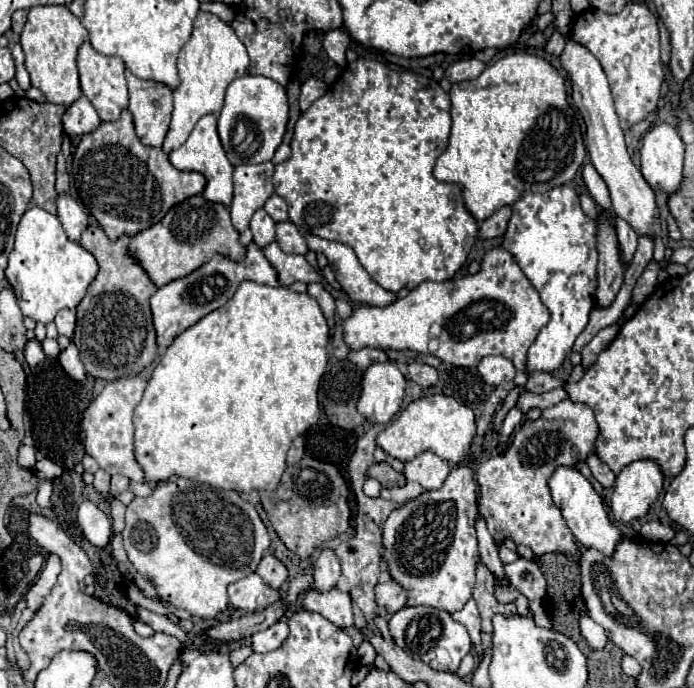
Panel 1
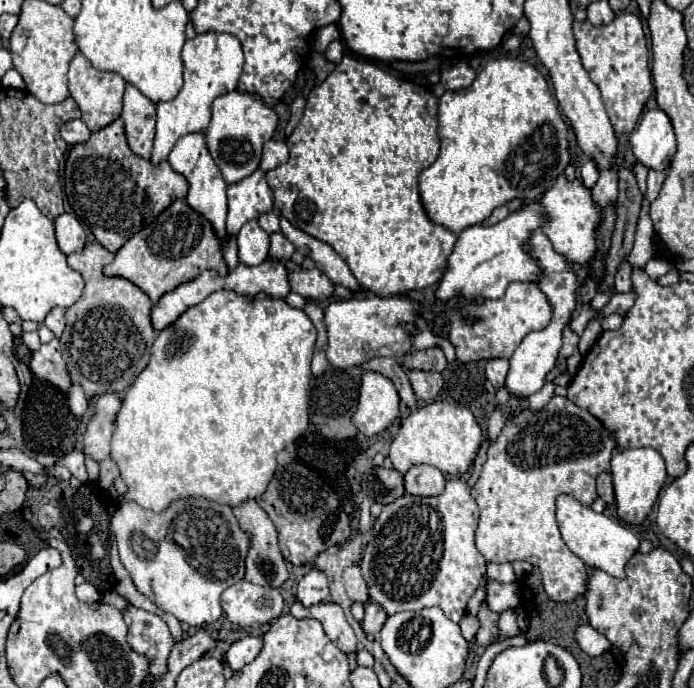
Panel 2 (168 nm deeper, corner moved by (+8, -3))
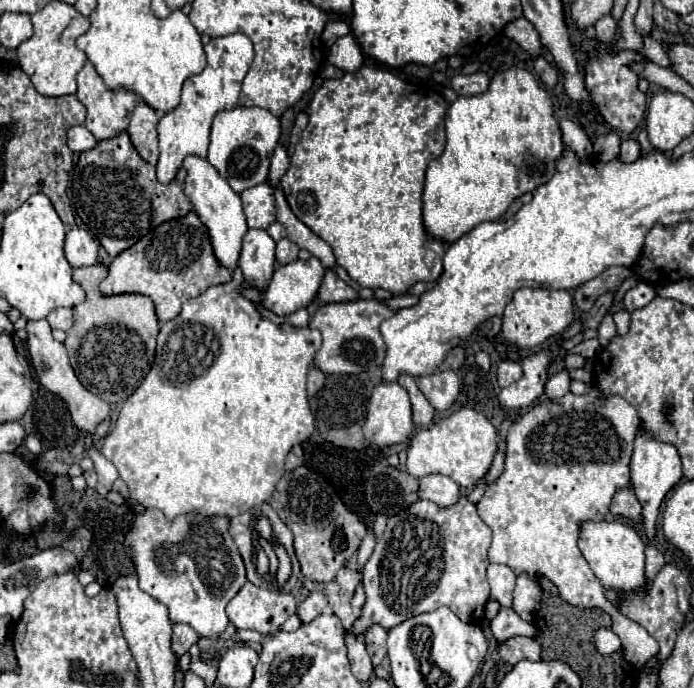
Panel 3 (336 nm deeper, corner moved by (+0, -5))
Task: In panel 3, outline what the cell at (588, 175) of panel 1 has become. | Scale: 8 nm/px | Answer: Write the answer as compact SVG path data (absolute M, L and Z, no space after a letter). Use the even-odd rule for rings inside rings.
M617 132L599 136L599 138L593 142L595 156L597 156L597 158L603 158L603 162L615 158L615 156L619 154L619 146L621 146L621 138L619 138Z

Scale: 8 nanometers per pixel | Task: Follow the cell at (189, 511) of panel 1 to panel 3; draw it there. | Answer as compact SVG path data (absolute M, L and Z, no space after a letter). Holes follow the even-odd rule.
M147 510L145 514L137 514L133 530L125 538L127 554L135 562L141 590L151 594L153 598L157 598L169 608L169 620L173 624L177 622L189 624L205 638L215 638L227 628L229 620L225 614L225 606L247 582L241 554L233 538L229 536L227 528L229 528L229 520L219 516L209 518L203 514L185 514L185 516L179 516L177 520L167 520L163 512Z

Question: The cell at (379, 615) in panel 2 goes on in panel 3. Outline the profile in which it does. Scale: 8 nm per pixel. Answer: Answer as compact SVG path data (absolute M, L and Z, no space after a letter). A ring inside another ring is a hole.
M373 624L367 632L365 632L365 646L367 646L367 652L373 660L373 666L379 666L387 654L387 648L385 648L385 642L387 642L387 630Z

